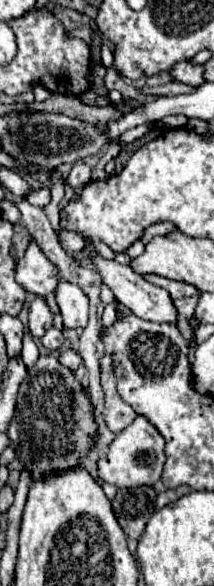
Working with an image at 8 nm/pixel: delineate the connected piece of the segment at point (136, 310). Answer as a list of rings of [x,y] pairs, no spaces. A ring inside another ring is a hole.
[[[88,253],[88,257],[94,261],[96,271],[98,271],[98,275],[102,277],[102,283],[108,285],[108,287],[112,289],[112,293],[116,295],[116,299],[118,299],[122,305],[126,305],[136,317],[146,319],[146,321],[170,323],[170,325],[176,325],[176,323],[178,323],[178,309],[174,309],[174,301],[172,301],[170,293],[166,293],[166,289],[156,287],[156,285],[144,281],[142,275],[134,273],[128,265],[120,265],[120,263],[116,263],[116,261],[104,259],[104,257],[98,255],[98,253]]]

